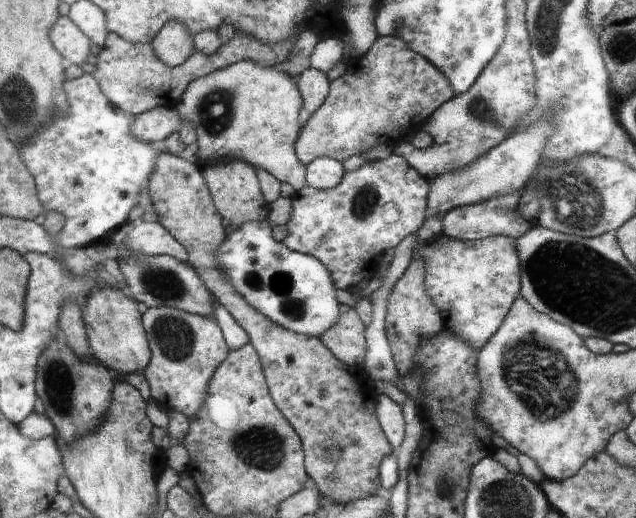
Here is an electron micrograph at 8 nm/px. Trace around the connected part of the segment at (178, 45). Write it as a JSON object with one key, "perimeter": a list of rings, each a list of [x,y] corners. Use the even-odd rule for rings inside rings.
{"perimeter":[[[168,22],[150,44],[159,61],[170,67],[185,63],[195,52],[194,37],[179,22]]]}

